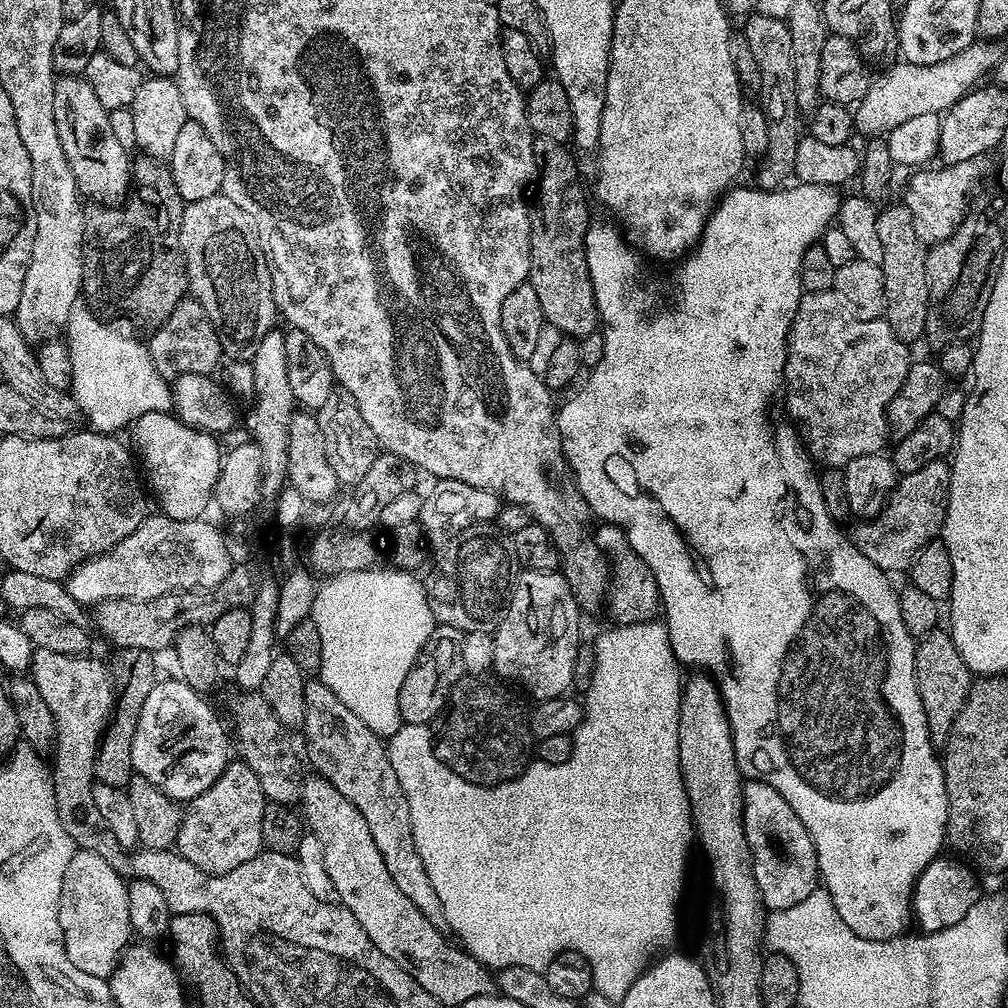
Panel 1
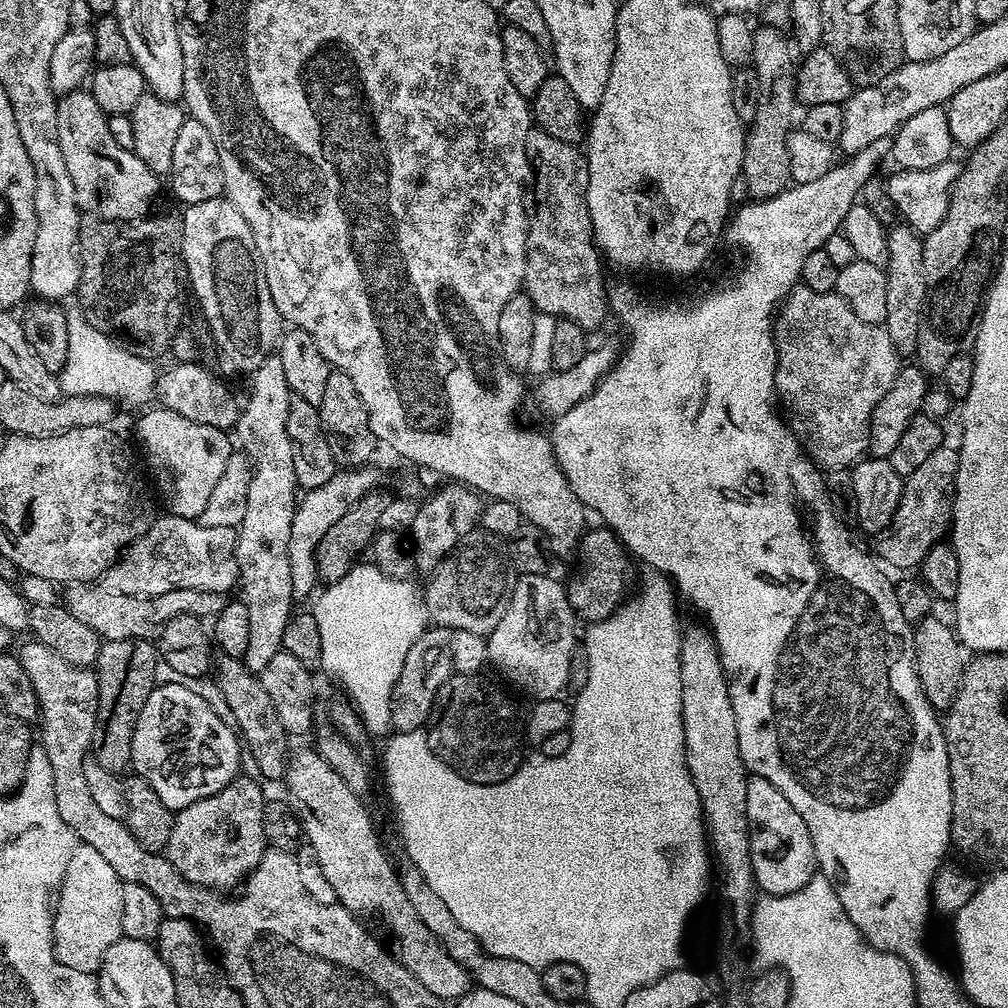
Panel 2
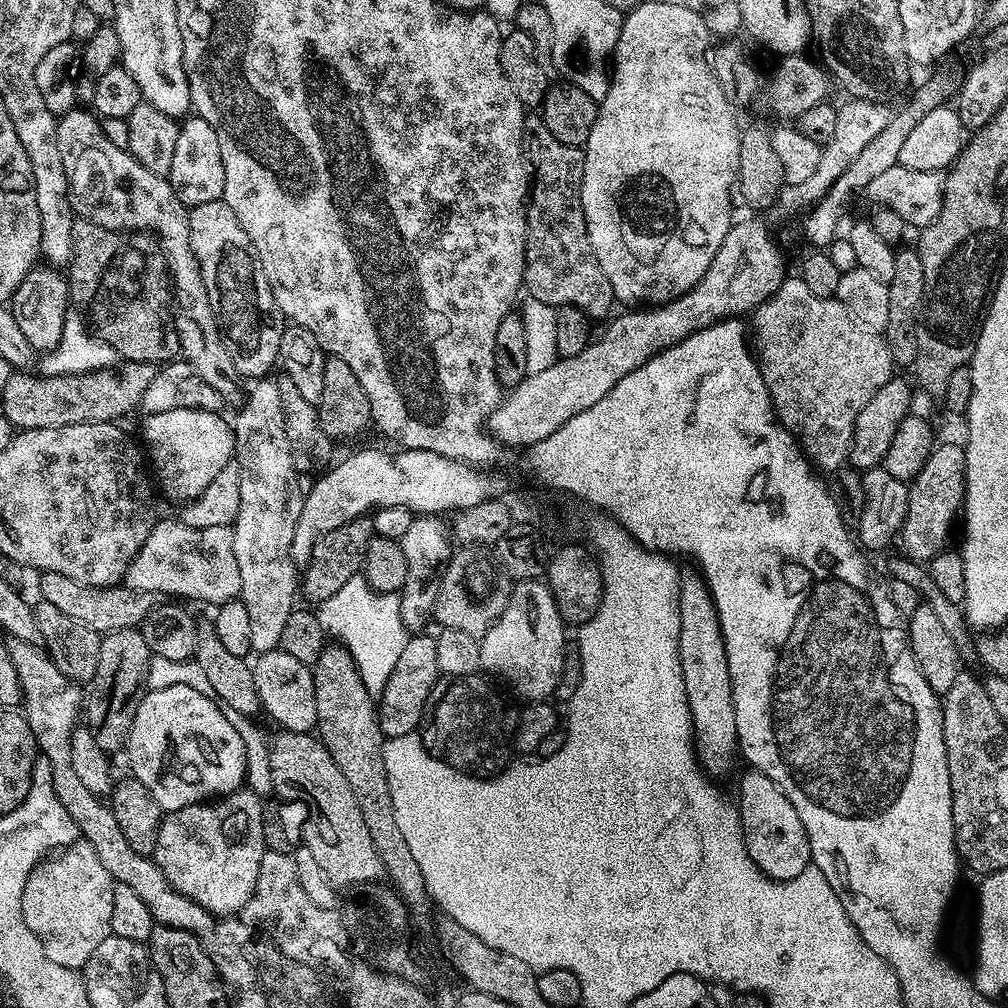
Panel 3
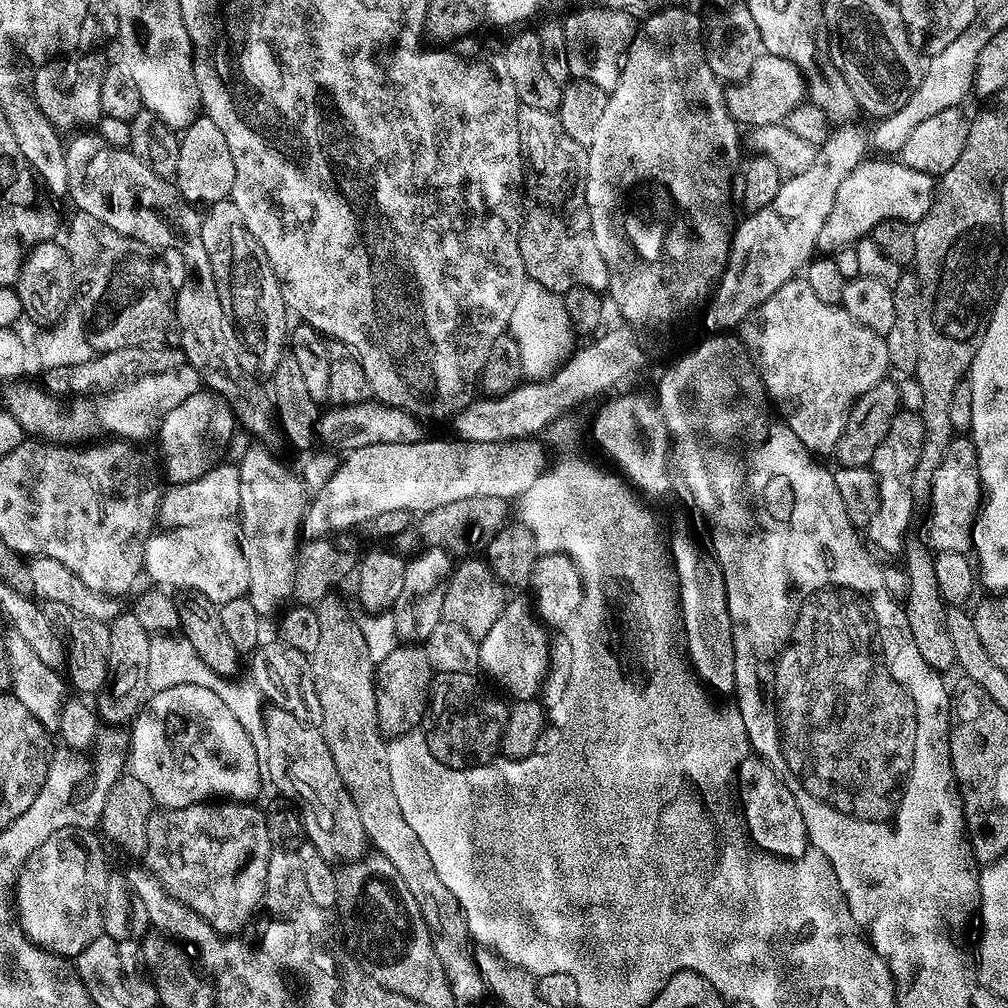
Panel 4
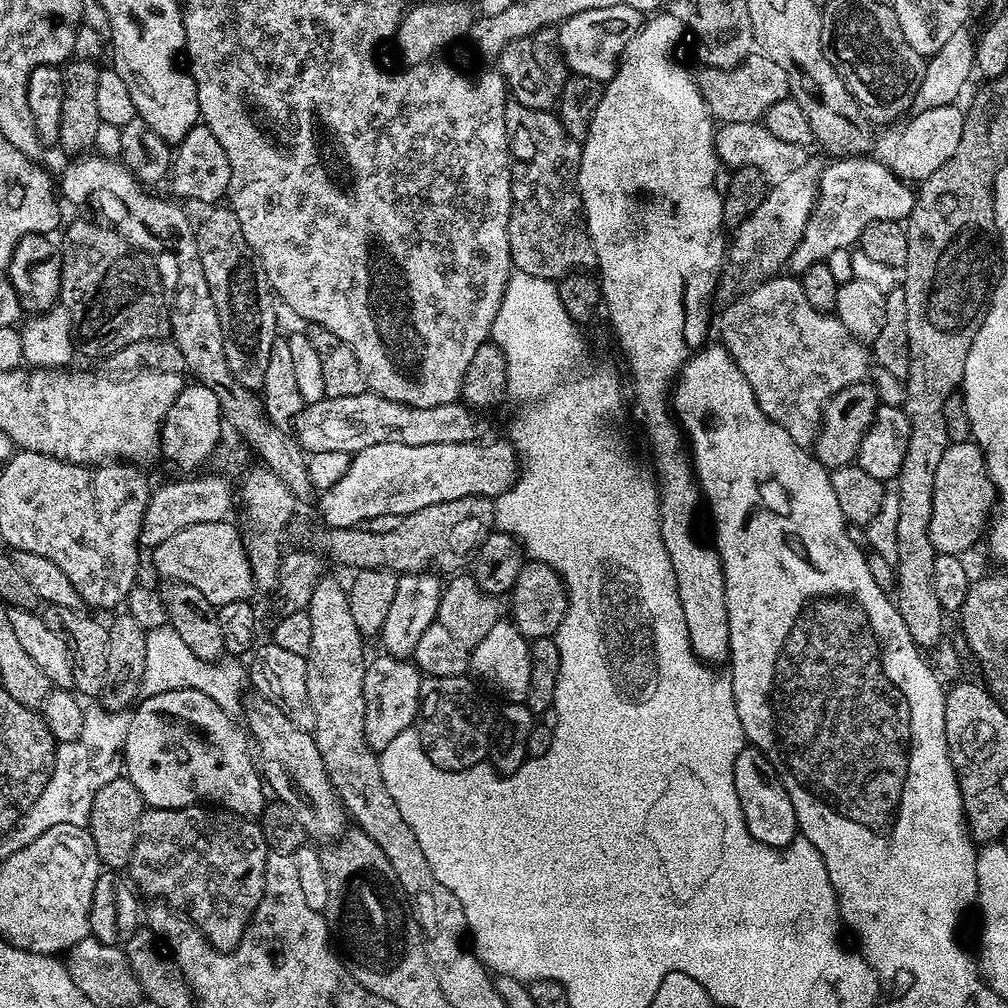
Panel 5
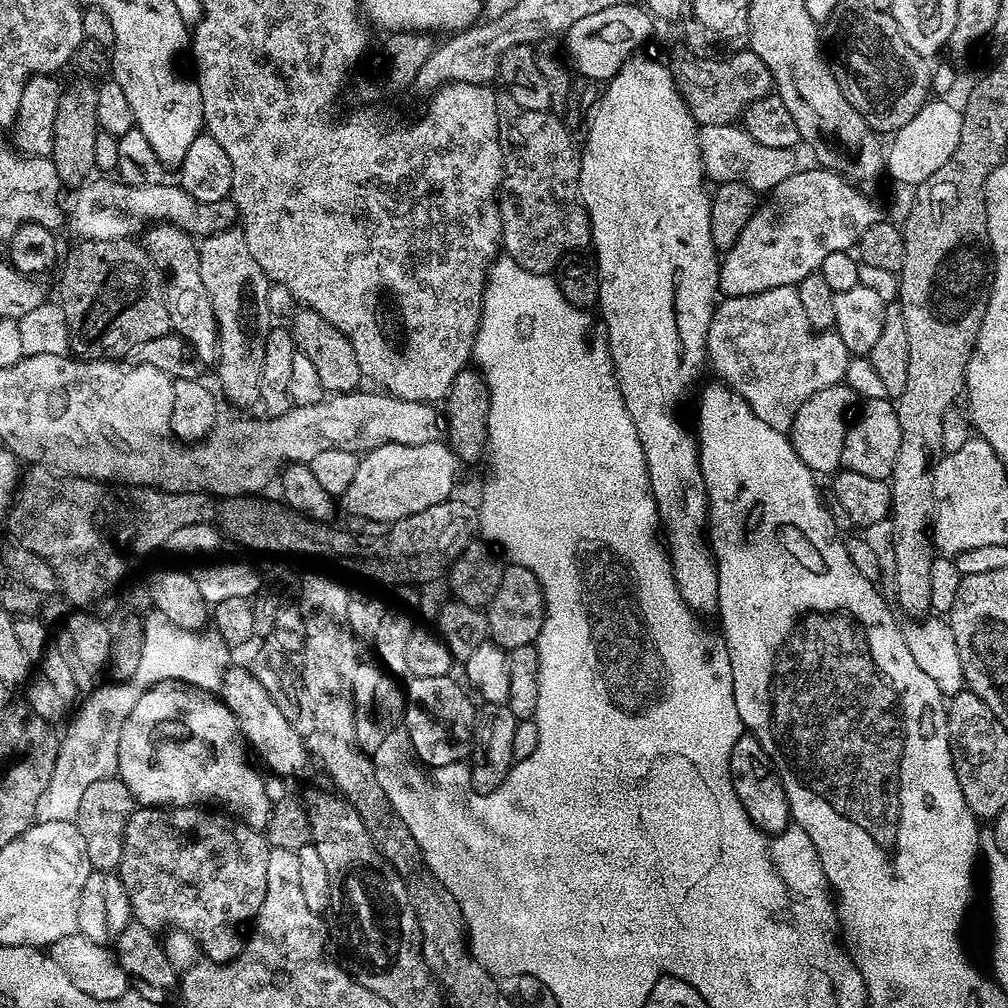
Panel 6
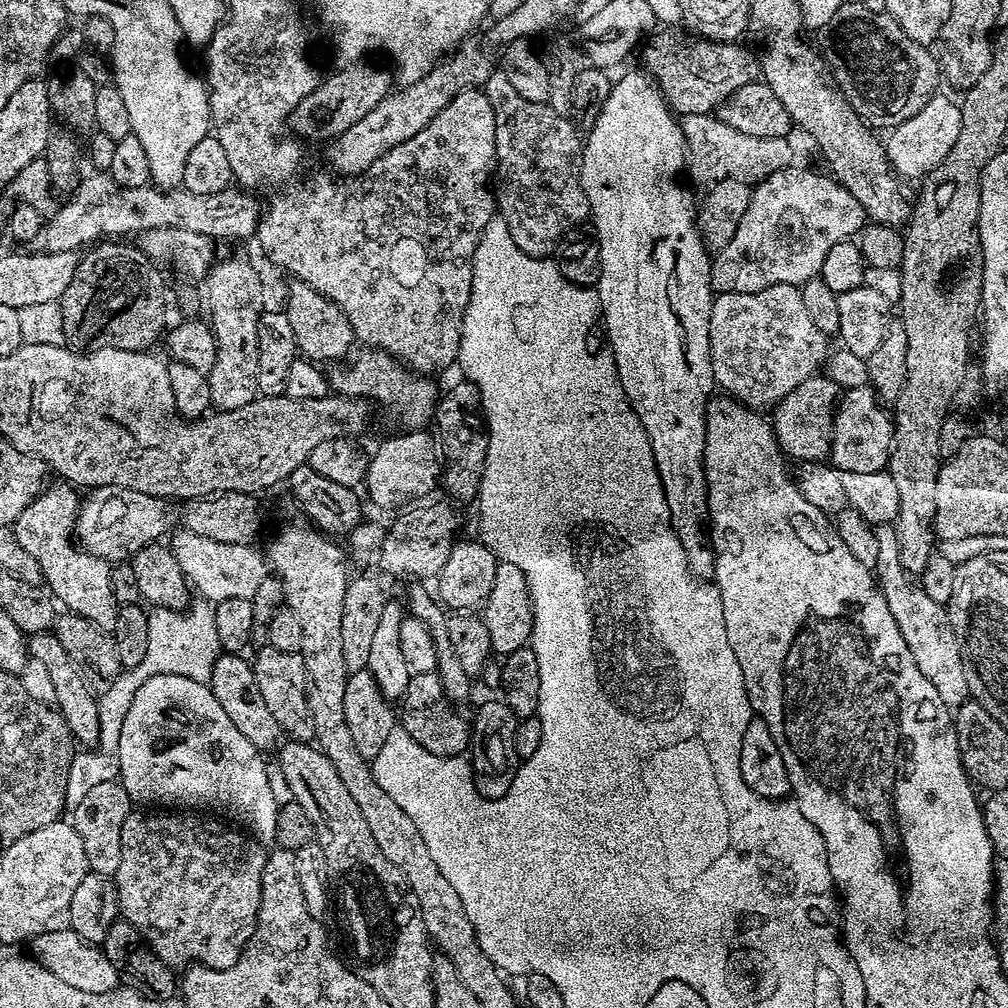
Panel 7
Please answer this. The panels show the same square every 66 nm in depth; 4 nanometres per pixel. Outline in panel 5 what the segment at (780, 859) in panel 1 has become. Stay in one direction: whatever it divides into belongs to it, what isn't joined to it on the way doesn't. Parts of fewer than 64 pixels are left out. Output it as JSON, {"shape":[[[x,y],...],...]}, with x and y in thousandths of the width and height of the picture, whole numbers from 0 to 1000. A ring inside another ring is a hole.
{"shape":[[[738,740],[735,746],[733,743],[729,747],[726,763],[728,764],[728,784],[732,788],[734,803],[744,827],[752,831],[752,835],[765,841],[779,841],[781,837],[791,832],[792,822],[788,800],[764,752],[760,752],[760,748],[752,745],[751,742]]]}

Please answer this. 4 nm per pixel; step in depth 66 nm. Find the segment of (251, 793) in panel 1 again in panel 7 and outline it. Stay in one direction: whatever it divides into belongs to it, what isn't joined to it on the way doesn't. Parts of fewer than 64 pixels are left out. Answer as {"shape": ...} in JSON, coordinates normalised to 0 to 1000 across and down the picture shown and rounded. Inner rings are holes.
{"shape":[[[133,804],[125,812],[125,815],[121,815],[121,847],[117,850],[117,863],[113,870],[115,890],[119,896],[119,909],[130,915],[139,924],[139,930],[151,941],[151,945],[172,962],[179,962],[187,957],[201,958],[212,962],[224,962],[228,958],[232,958],[232,954],[236,954],[240,942],[246,938],[247,931],[252,927],[258,888],[260,887],[263,838],[257,837],[255,833],[251,833],[241,824],[227,819],[221,813],[211,812],[206,808],[180,808],[175,804],[167,804],[164,805],[167,806],[164,810],[146,810],[143,806],[146,805]]]}

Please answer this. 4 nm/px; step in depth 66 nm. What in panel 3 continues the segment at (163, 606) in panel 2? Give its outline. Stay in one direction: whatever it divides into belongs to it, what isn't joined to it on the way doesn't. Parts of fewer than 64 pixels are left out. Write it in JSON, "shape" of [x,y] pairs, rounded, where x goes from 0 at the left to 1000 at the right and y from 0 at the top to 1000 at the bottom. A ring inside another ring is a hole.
{"shape":[[[57,567],[39,568],[38,574],[40,574],[40,589],[38,589],[40,595],[50,597],[50,601],[58,601],[62,609],[69,609],[69,613],[89,621],[89,625],[100,629],[138,623],[157,598],[152,588],[135,587],[126,581],[94,583],[81,577],[73,577],[73,573],[65,573],[65,569]]]}

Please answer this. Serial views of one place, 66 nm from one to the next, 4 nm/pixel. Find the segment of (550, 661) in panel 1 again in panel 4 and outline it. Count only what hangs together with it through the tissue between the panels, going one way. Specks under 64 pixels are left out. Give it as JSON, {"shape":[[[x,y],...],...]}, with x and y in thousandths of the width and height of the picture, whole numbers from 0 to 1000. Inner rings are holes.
{"shape":[[[505,594],[498,609],[475,635],[475,666],[493,675],[508,689],[509,695],[526,694],[537,689],[546,666],[544,631],[541,620],[530,610],[525,596]],[[524,598],[524,599],[523,599]],[[480,667],[481,668],[480,668]]]}

